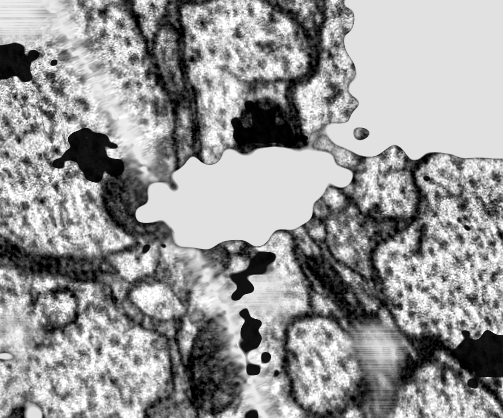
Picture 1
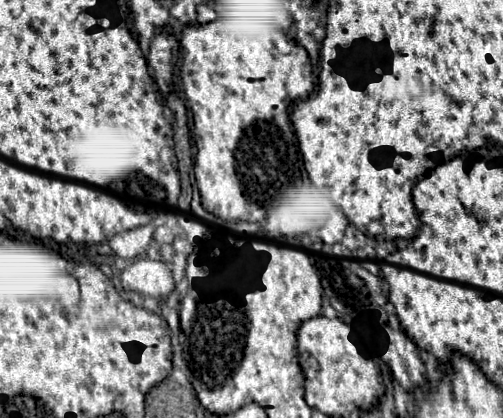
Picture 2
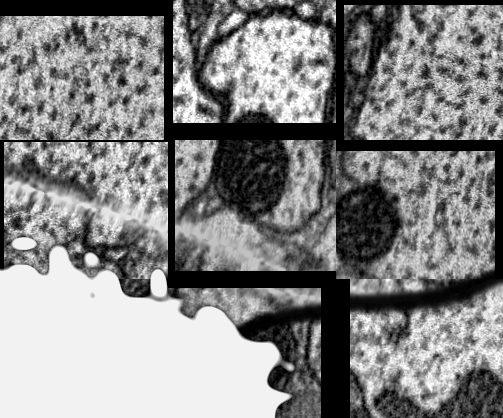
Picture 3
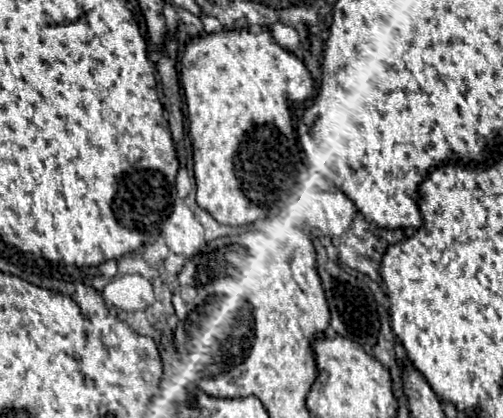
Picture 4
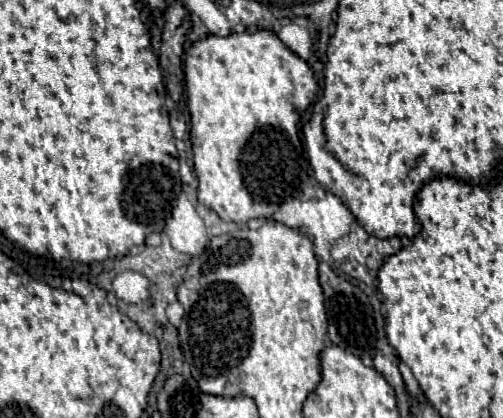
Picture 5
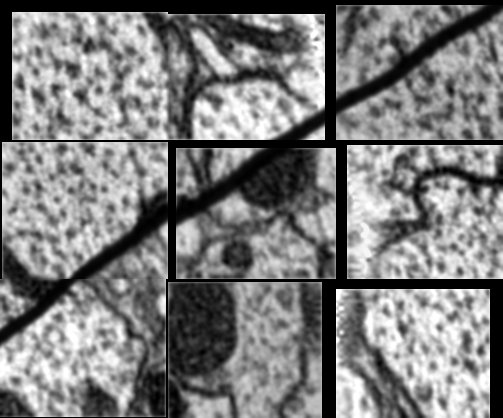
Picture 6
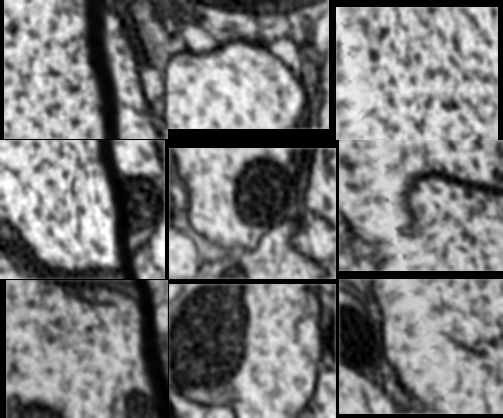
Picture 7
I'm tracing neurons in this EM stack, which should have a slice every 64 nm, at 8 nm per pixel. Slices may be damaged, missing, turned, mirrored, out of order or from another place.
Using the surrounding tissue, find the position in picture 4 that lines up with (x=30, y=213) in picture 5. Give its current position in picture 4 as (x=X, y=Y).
(x=26, y=219)

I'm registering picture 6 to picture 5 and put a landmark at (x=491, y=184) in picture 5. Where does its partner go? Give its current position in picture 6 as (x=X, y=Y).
(x=495, y=172)

